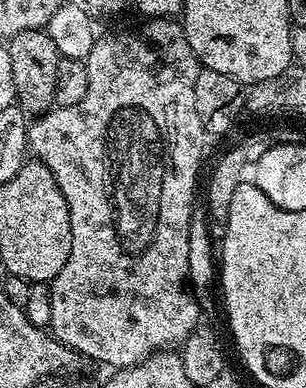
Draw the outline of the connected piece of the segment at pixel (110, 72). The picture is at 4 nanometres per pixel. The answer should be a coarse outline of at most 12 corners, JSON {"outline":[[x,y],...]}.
{"outline":[[102,34],[87,97],[27,127],[71,217],[58,343],[184,344],[197,54]]}

